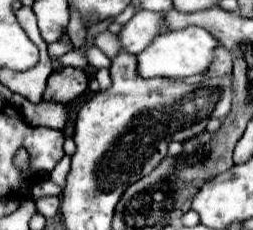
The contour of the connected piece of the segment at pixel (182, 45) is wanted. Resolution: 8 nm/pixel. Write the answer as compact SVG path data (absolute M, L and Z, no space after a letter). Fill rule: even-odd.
M197 26L159 34L141 54L137 54L137 74L141 78L185 78L191 74L201 74L211 64L213 50L217 46L217 40L209 36L207 30Z

